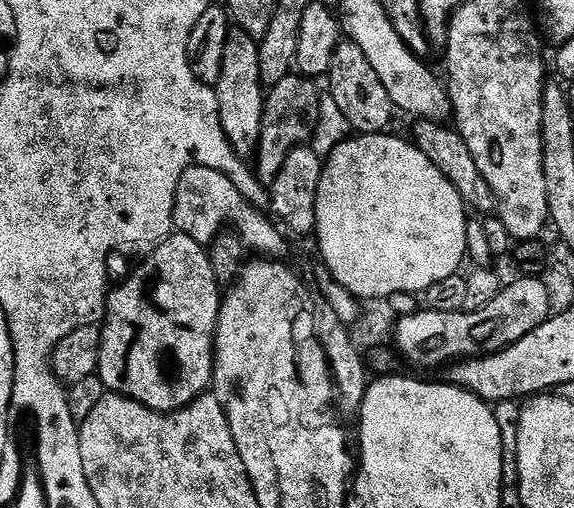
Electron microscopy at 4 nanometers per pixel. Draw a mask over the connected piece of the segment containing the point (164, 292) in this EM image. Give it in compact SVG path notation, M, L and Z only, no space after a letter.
M174 232L151 250L154 251L115 290L113 287L109 291L104 321L100 326L102 343L97 373L107 391L123 394L125 398L144 404L149 410L170 414L173 410L183 410L211 389L214 380L214 332L218 328L222 298L207 247L203 243Z

